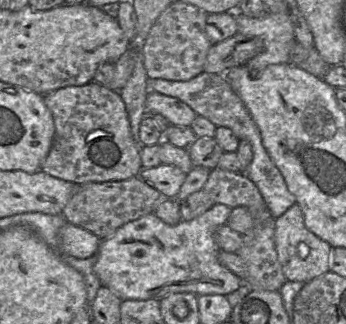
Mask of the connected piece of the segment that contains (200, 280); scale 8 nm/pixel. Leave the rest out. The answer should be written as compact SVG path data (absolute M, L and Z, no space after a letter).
M215 203L208 211L198 216L195 219L190 221L181 220L176 225L169 225L163 222L160 218L158 218L155 213L146 214L134 221L128 222L125 225L118 228L110 237L106 239L102 239L100 242L100 246L97 252L97 261L94 265L94 273L98 277L101 285L103 287L108 288L114 295L116 295L121 301L125 300L148 300L148 299L158 299L173 294L173 293L183 293L189 292L193 293L197 296L200 295L228 295L229 293L237 290L240 285L243 284L243 281L232 271L222 266L218 261L218 253L220 248L215 241L214 233L216 229L225 225L228 221L230 213L233 208L230 208L227 205Z

